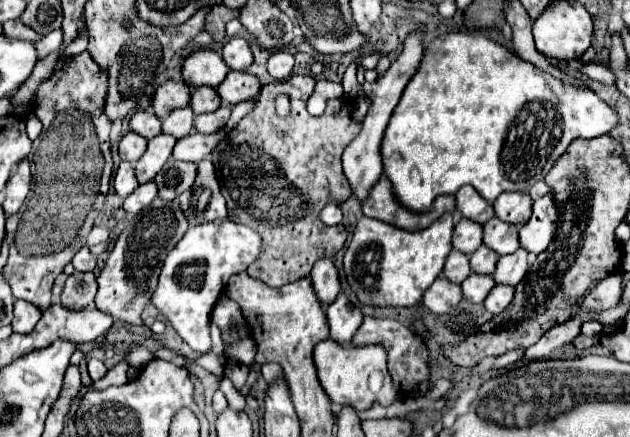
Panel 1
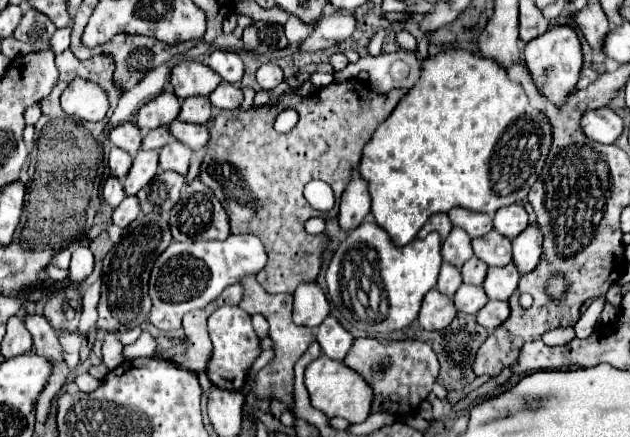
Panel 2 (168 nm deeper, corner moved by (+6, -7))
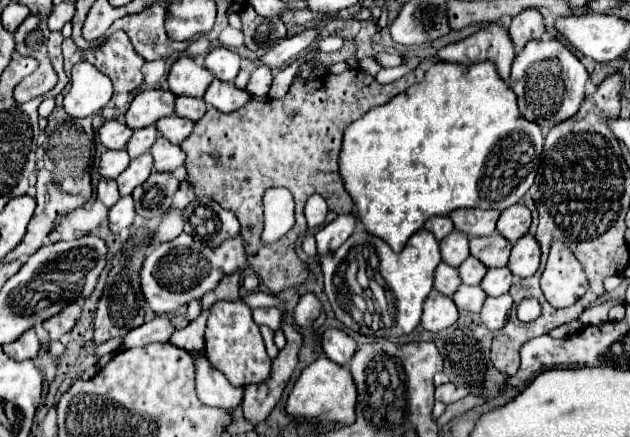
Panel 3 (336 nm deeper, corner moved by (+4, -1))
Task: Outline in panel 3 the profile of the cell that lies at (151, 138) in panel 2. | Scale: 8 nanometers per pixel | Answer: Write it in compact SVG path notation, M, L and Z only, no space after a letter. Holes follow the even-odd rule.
M154 125L134 131L134 135L130 137L130 141L128 141L128 145L126 145L126 151L128 151L130 159L136 159L136 157L140 157L142 153L146 153L146 151L152 147L152 143L156 141L156 137L158 137L158 131L156 131Z

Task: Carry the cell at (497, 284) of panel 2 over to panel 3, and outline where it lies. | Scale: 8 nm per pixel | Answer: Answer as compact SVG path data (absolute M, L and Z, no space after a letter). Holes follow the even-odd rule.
M502 267L502 269L488 269L486 277L480 283L484 293L492 295L492 297L508 293L510 285L512 285L512 273L506 267Z

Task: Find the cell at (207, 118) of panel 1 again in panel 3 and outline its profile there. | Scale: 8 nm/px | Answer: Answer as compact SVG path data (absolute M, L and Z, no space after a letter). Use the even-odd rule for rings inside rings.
M170 115L170 117L162 117L156 121L156 129L160 131L162 137L166 137L170 143L180 145L194 129L194 121L186 121L178 115Z

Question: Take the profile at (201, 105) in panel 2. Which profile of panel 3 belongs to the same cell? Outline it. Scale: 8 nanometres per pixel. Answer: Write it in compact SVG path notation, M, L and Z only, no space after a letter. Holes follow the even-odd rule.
M176 97L176 115L178 117L186 117L190 121L198 121L204 117L206 113L206 103L204 99L196 99L196 97Z

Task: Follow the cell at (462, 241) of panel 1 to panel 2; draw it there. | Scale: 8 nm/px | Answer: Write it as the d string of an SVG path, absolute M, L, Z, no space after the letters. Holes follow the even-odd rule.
M454 227L450 231L450 235L444 239L442 243L442 257L444 261L456 265L456 267L462 267L474 253L472 253L472 245L470 245L470 237L464 229L458 229Z

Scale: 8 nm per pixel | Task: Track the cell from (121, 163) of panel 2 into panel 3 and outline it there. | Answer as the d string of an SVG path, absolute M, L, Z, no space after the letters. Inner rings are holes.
M104 151L98 163L98 173L104 179L116 179L130 163L130 157L126 155L126 151Z

